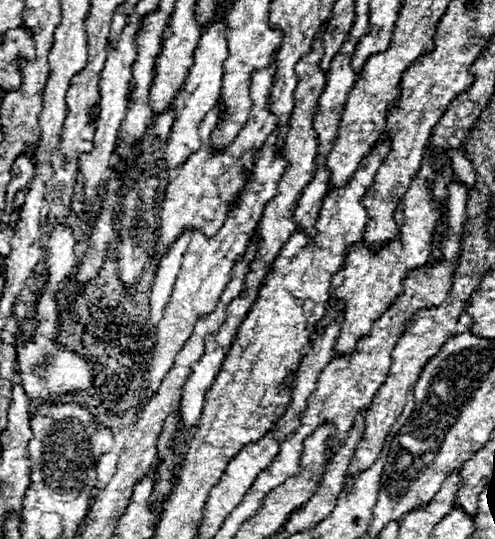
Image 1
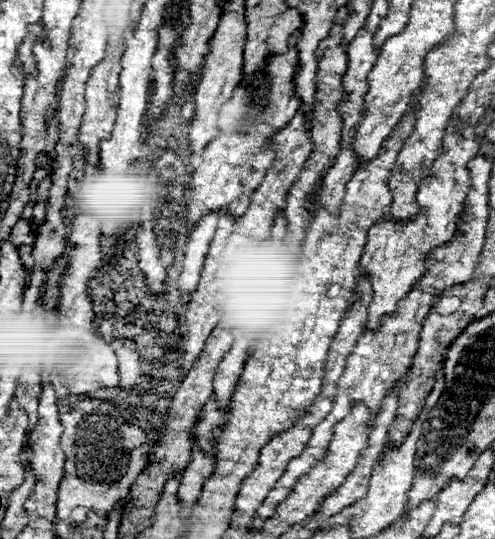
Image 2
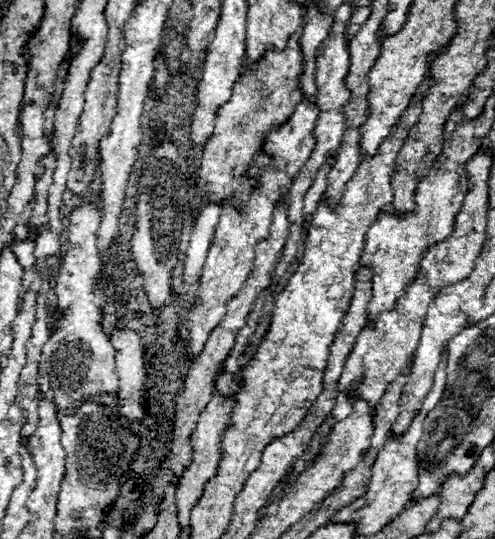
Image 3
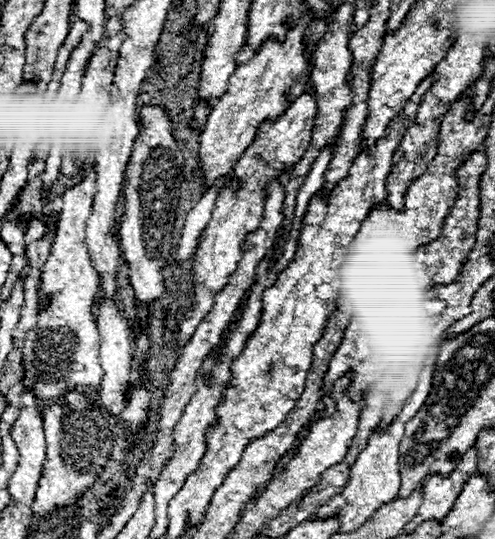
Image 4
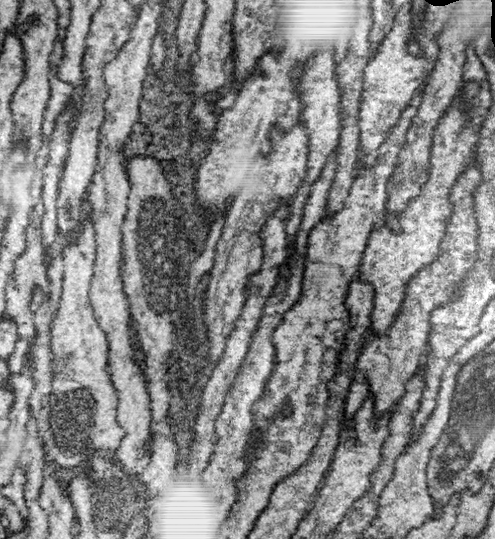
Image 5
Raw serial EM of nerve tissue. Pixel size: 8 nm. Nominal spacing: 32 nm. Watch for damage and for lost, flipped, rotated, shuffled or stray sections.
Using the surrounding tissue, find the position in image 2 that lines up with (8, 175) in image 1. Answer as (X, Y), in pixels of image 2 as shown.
(31, 169)

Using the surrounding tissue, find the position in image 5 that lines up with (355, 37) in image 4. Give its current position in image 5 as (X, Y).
(336, 71)

